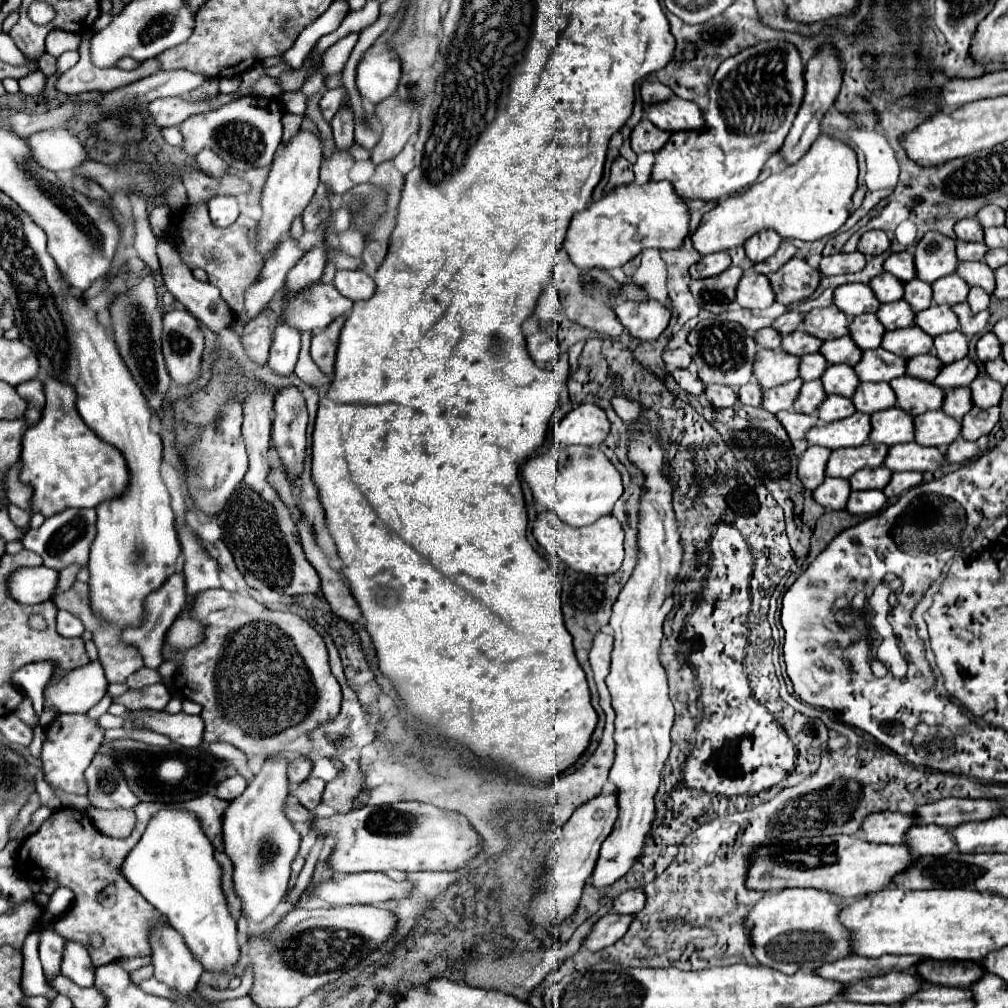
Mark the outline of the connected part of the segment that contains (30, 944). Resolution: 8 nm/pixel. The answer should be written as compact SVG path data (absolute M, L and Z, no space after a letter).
M31 932L23 944L21 990L25 996L45 996L45 998L53 1000L57 996L57 992L45 986L43 970L41 970L41 962L39 962L39 940L41 940L41 932Z

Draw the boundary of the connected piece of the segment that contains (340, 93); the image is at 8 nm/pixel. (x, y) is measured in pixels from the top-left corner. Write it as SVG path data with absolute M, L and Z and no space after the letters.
M333 88L333 90L327 90L325 96L321 98L319 106L321 106L321 112L323 112L323 118L327 122L333 120L335 112L339 112L343 106L347 106L349 102L349 94L345 88Z

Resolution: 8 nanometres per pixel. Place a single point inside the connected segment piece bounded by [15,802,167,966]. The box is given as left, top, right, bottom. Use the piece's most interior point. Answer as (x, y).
(70, 850)

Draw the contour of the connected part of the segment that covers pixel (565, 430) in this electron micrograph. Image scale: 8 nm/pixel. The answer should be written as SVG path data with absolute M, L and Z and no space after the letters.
M579 404L559 422L555 438L561 446L601 446L609 436L609 420L595 404Z

